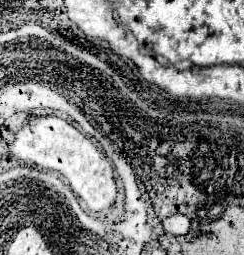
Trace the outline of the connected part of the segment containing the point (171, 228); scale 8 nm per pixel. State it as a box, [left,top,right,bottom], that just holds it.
[163,214,191,236]

